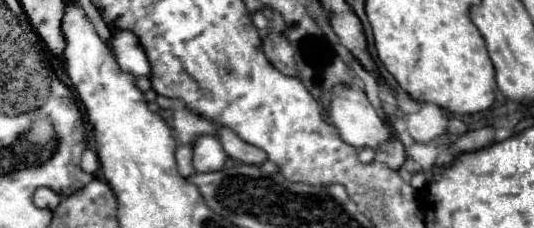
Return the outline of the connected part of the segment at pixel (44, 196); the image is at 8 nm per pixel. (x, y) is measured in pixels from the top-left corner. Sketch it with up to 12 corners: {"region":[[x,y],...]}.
{"region":[[50,188],[34,192],[38,208],[56,210],[60,194]]}

